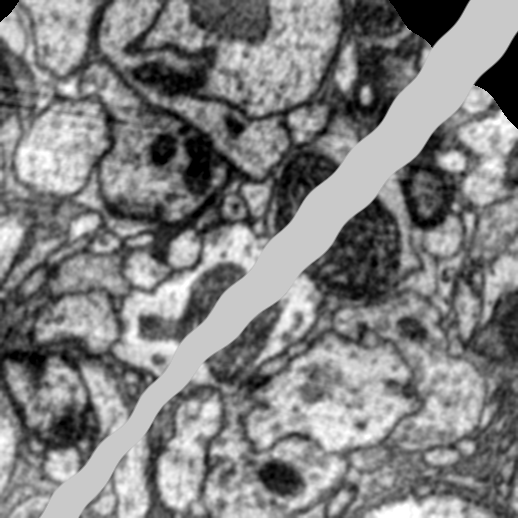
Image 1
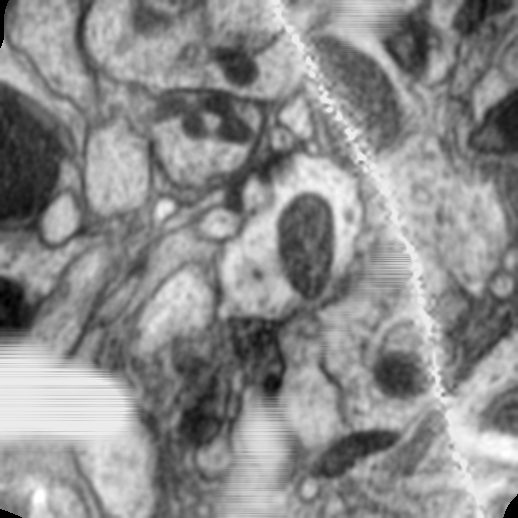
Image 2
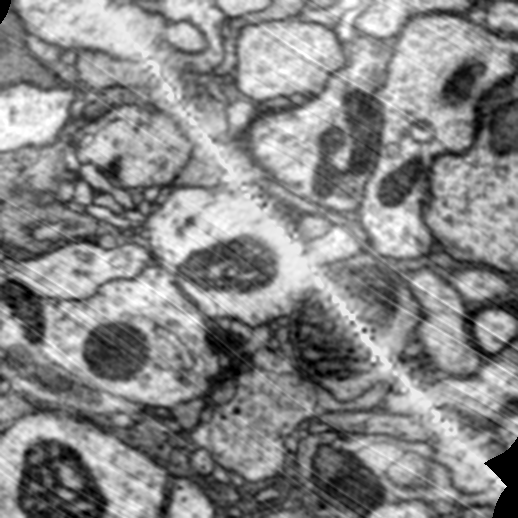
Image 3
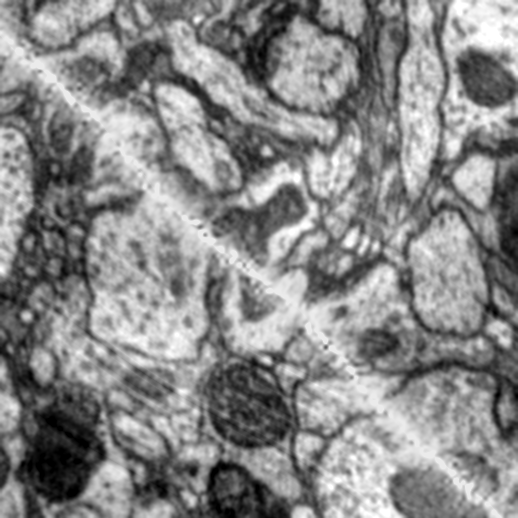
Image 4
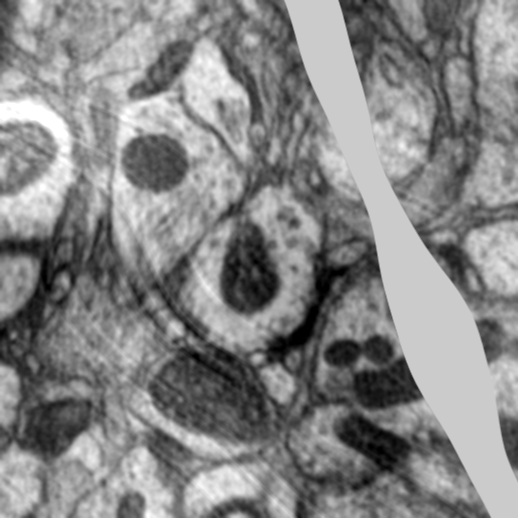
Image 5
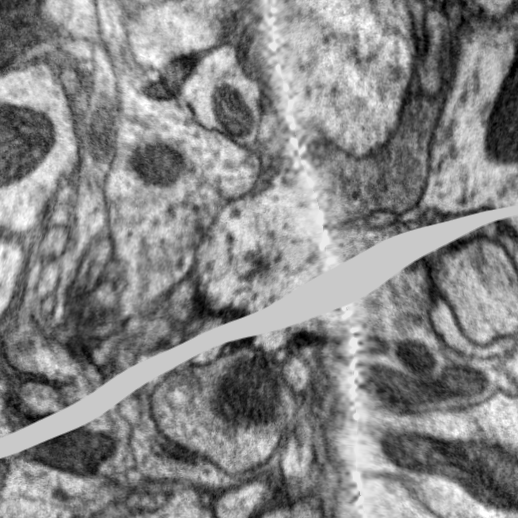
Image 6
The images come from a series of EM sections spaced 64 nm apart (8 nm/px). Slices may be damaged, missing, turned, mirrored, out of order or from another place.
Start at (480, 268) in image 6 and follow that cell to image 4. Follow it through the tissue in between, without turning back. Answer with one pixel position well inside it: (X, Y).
(449, 284)

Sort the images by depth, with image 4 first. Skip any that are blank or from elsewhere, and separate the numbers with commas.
4, 1, 2, 3, 5, 6

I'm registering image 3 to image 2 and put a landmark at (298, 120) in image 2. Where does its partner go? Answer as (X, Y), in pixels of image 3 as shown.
(332, 247)

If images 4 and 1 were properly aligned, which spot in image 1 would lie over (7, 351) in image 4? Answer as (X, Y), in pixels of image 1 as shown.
(510, 440)

